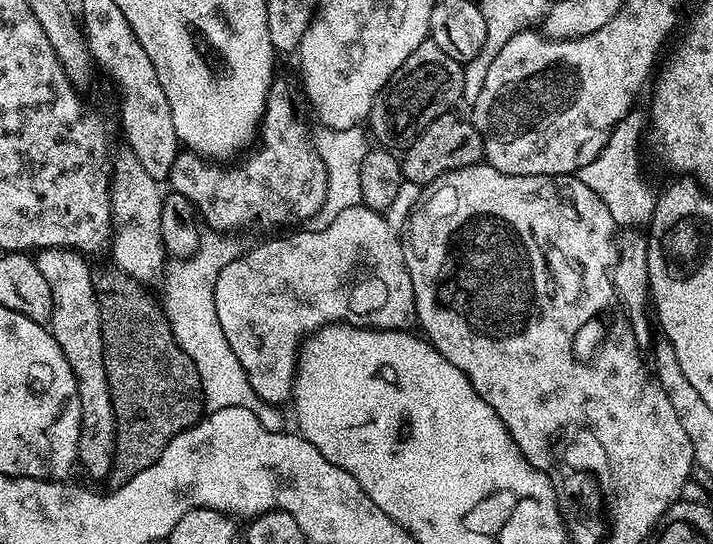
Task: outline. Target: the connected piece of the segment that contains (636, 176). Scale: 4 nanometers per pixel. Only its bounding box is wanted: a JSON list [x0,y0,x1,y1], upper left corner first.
[576,110,656,228]

